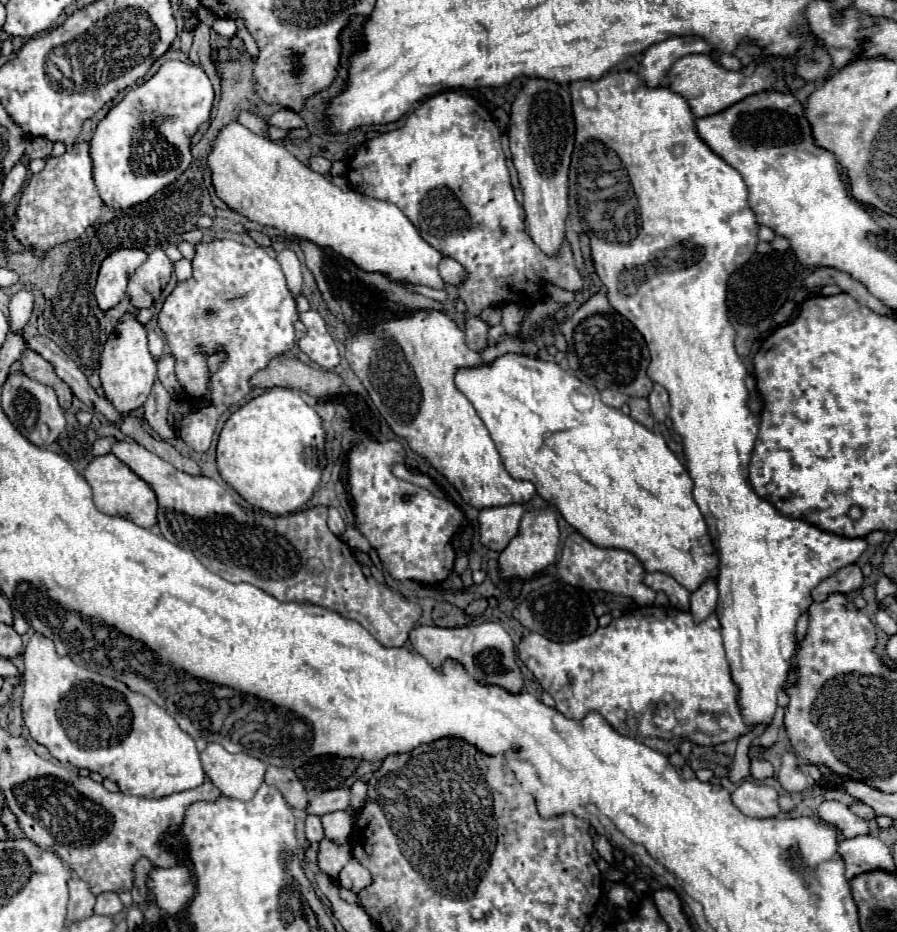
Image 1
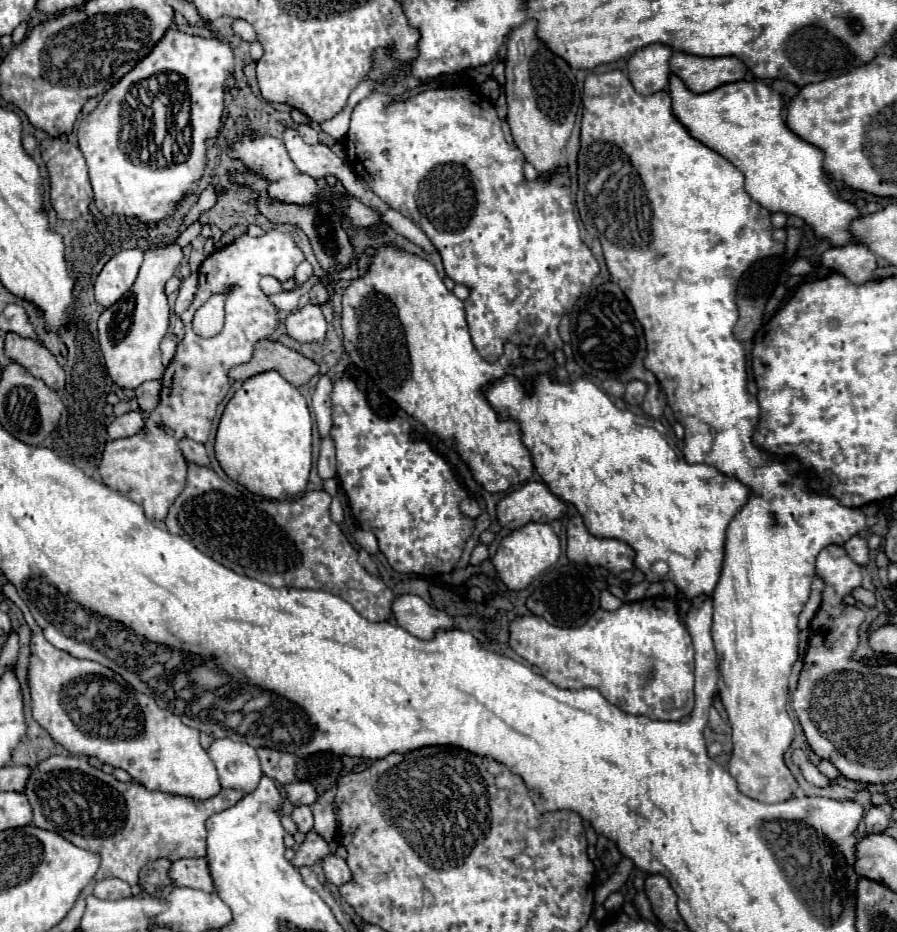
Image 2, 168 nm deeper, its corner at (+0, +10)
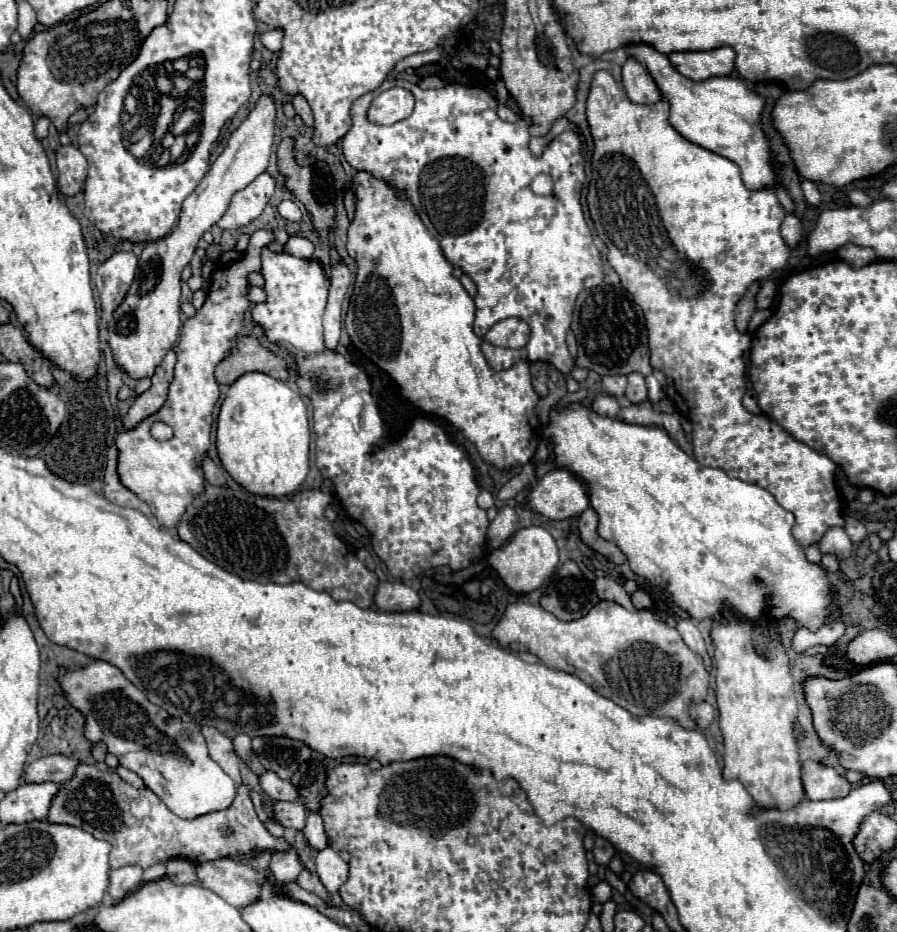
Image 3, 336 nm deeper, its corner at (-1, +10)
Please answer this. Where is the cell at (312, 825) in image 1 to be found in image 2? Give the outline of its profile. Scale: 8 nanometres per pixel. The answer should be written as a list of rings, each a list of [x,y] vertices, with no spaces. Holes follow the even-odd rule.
[[[294,806],[294,810],[292,810],[292,820],[296,822],[296,826],[298,826],[298,830],[300,832],[310,832],[312,830],[312,826],[314,826],[314,820],[312,820],[312,812],[310,812],[310,808],[308,806]]]

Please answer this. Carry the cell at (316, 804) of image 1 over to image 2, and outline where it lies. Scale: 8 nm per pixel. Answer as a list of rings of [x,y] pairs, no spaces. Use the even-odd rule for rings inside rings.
[[[292,782],[292,784],[286,784],[284,790],[286,790],[288,800],[290,800],[294,806],[312,804],[312,802],[316,802],[316,798],[318,798],[316,790],[314,790],[308,782]]]

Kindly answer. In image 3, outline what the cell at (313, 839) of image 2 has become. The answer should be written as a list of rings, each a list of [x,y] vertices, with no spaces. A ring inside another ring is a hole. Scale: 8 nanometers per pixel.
[[[289,846],[289,850],[277,852],[269,864],[269,870],[273,874],[273,878],[281,884],[285,882],[295,882],[297,876],[303,870],[303,862],[299,856],[299,850],[295,846]]]

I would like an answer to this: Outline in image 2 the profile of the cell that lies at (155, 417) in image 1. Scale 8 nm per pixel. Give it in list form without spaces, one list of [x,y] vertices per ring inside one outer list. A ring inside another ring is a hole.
[[[180,440],[180,450],[182,450],[182,454],[184,454],[184,458],[188,462],[194,462],[198,466],[210,468],[210,460],[206,456],[204,444],[198,444],[198,442],[192,442],[192,440]]]

